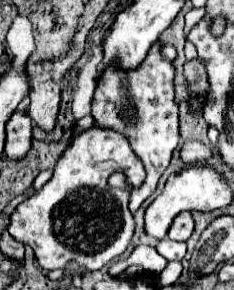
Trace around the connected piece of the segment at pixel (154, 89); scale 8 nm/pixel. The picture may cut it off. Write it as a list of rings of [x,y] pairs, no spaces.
[[[158,40],[144,64],[134,72],[118,72],[118,68],[106,68],[104,82],[98,84],[94,102],[92,102],[92,116],[94,126],[110,128],[122,132],[134,150],[134,154],[144,162],[146,168],[146,182],[138,188],[130,198],[130,212],[136,212],[142,202],[156,190],[162,172],[168,168],[174,150],[180,146],[180,122],[178,122],[178,102],[174,92],[174,62],[162,56],[162,40]]]

